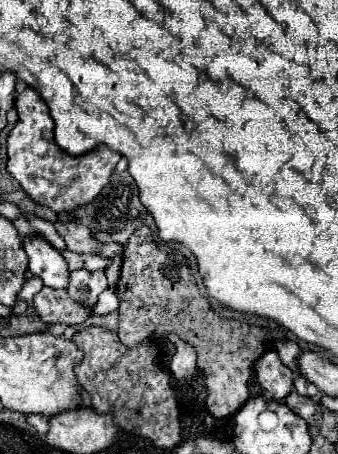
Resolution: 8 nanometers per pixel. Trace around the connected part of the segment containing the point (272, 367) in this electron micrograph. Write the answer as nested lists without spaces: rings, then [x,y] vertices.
[[[268,350],[264,356],[260,356],[260,360],[256,360],[254,374],[258,384],[268,390],[276,402],[282,402],[294,388],[294,372],[280,362],[276,350]]]

